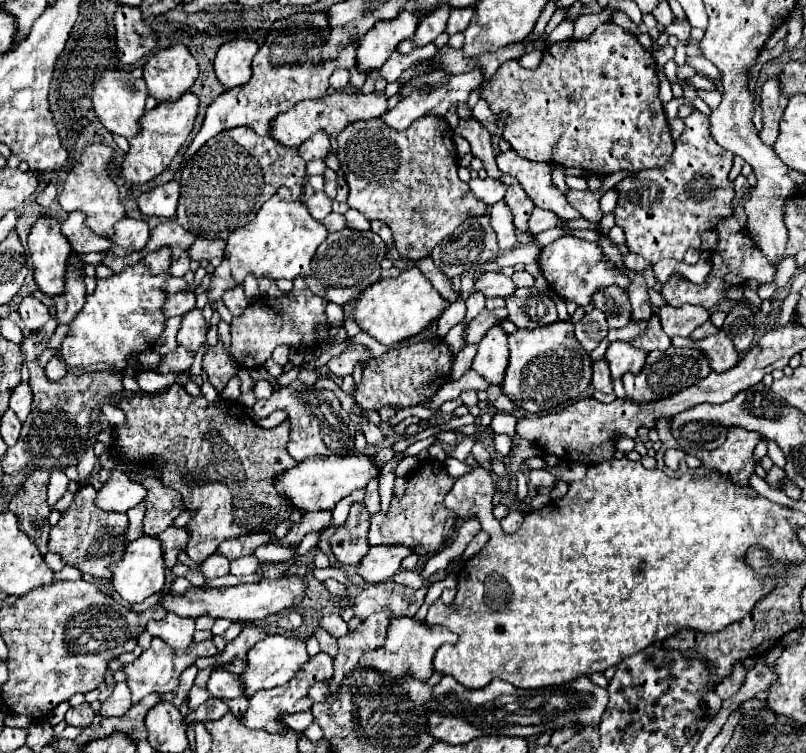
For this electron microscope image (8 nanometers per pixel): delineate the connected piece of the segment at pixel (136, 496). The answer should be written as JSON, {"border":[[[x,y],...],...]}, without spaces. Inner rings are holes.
{"border":[[[111,469],[109,479],[97,491],[95,505],[103,511],[127,513],[131,507],[141,503],[145,499],[145,495],[147,495],[147,489],[143,485],[137,485],[125,473]]]}

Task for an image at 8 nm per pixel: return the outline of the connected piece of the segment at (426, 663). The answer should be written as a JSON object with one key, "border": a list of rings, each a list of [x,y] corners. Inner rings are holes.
{"border":[[[393,617],[389,631],[387,631],[387,639],[383,643],[383,647],[369,651],[363,655],[363,659],[359,661],[359,667],[367,667],[377,671],[385,683],[391,681],[399,681],[403,677],[415,677],[415,679],[423,679],[427,681],[433,675],[433,655],[435,651],[443,645],[443,643],[455,643],[457,635],[451,633],[445,627],[427,627],[425,623],[417,623],[409,617]]]}

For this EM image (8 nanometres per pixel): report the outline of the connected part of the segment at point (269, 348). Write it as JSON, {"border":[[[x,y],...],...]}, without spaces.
{"border":[[[303,277],[295,279],[295,287],[289,297],[255,299],[239,317],[233,317],[231,321],[231,347],[229,347],[231,357],[237,361],[237,365],[245,369],[259,369],[271,357],[273,349],[279,345],[289,345],[289,347],[303,345],[313,349],[317,345],[315,325],[327,323],[325,305],[327,305],[325,299],[313,295],[307,289]]]}

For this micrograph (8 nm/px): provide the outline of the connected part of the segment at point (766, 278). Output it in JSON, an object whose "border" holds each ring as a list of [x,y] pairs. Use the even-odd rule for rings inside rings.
{"border":[[[740,174],[735,179],[733,213],[729,217],[717,219],[717,225],[715,225],[715,233],[719,235],[719,243],[717,243],[717,249],[711,253],[711,271],[709,271],[707,279],[701,285],[695,285],[695,283],[691,283],[685,277],[675,279],[675,275],[671,275],[669,281],[663,285],[663,291],[661,291],[661,295],[663,295],[663,299],[665,299],[667,305],[683,307],[683,305],[689,303],[689,305],[699,305],[699,307],[711,311],[721,301],[727,301],[727,297],[723,293],[729,287],[743,285],[749,279],[755,279],[757,283],[771,283],[771,279],[773,279],[773,275],[777,271],[777,265],[771,263],[771,261],[767,261],[767,257],[759,251],[759,247],[755,247],[755,243],[745,233],[746,215],[743,211],[742,201],[743,195],[747,193],[748,188],[747,178]]]}

